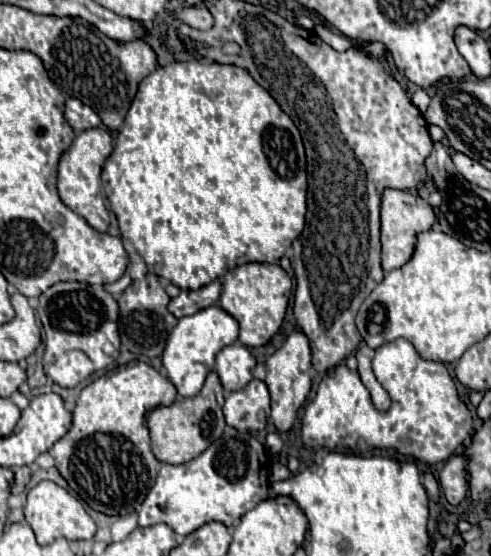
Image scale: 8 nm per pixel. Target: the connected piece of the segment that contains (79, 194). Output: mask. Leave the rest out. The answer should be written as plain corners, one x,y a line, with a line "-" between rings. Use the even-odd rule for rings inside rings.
89,128
75,136
73,144
59,158
59,174
57,188
61,200
79,216
83,216
95,230
107,232
109,212
105,208
105,200
101,196
101,168
113,150
113,140
105,128

